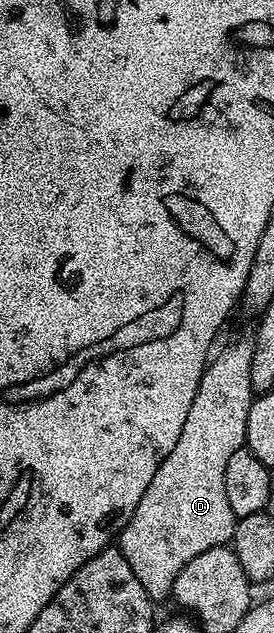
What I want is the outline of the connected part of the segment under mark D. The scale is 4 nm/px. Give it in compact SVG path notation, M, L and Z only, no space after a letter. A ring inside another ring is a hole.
M249 338L238 339L207 362L176 446L160 461L152 485L144 489L136 513L116 540L151 600L166 598L186 566L199 555L233 540L236 516L228 505L228 493L224 493L224 468L228 457L246 446L248 409L256 398L252 389L253 348ZM149 555L166 555L166 559L146 559Z

